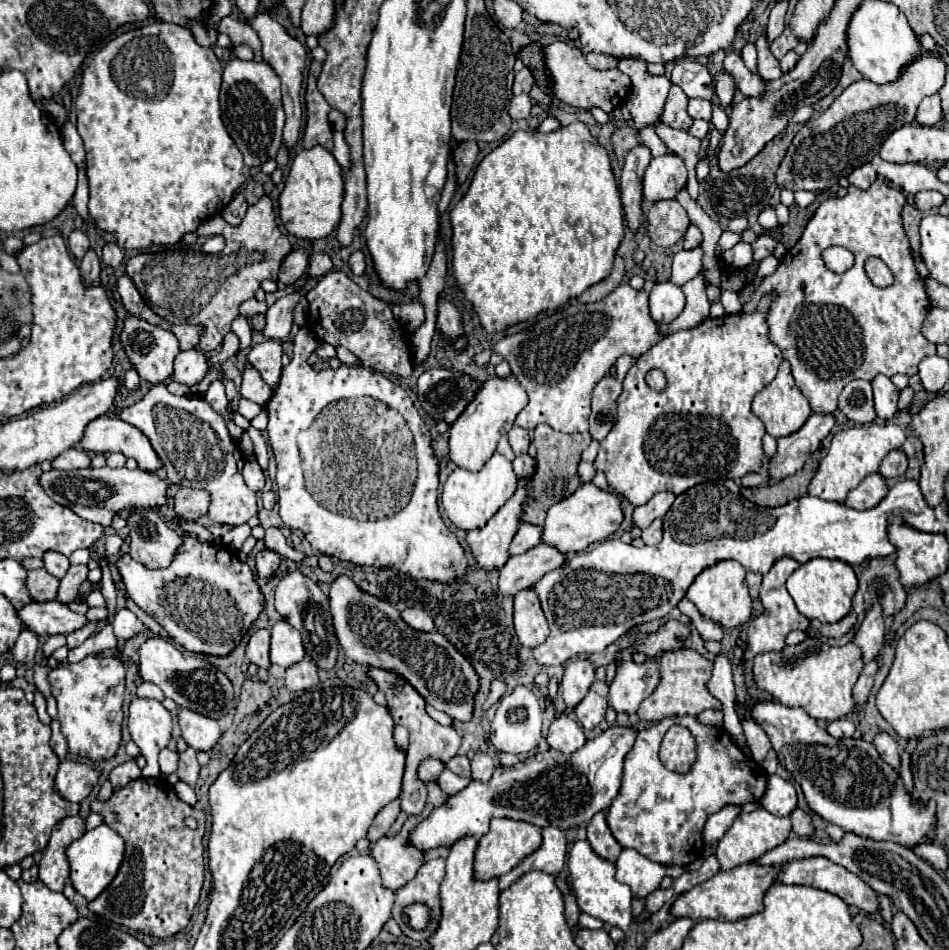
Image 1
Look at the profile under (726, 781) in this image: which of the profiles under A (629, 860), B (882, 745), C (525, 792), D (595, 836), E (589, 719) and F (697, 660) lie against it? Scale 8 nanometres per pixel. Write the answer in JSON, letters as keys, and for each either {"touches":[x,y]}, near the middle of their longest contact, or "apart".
{"A":{"touches":[651,859]},"B":"apart","C":{"touches":[622,771]},"D":{"touches":[611,831]},"E":"apart","F":{"touches":[674,716]}}

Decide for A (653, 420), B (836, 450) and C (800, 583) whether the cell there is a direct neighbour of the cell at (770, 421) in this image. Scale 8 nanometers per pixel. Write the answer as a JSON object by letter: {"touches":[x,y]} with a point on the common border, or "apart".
{"A":{"touches":[756,394]},"B":"apart","C":"apart"}

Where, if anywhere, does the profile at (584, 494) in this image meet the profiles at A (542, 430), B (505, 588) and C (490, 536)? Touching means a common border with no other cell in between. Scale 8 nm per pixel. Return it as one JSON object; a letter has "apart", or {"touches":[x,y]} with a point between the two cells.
{"A":{"touches":[556,503]},"B":{"touches":[553,547]},"C":"apart"}

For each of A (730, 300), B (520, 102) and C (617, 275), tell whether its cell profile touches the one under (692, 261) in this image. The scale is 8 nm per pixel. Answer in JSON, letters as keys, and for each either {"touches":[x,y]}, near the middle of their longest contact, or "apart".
{"A":"apart","B":"apart","C":"apart"}

